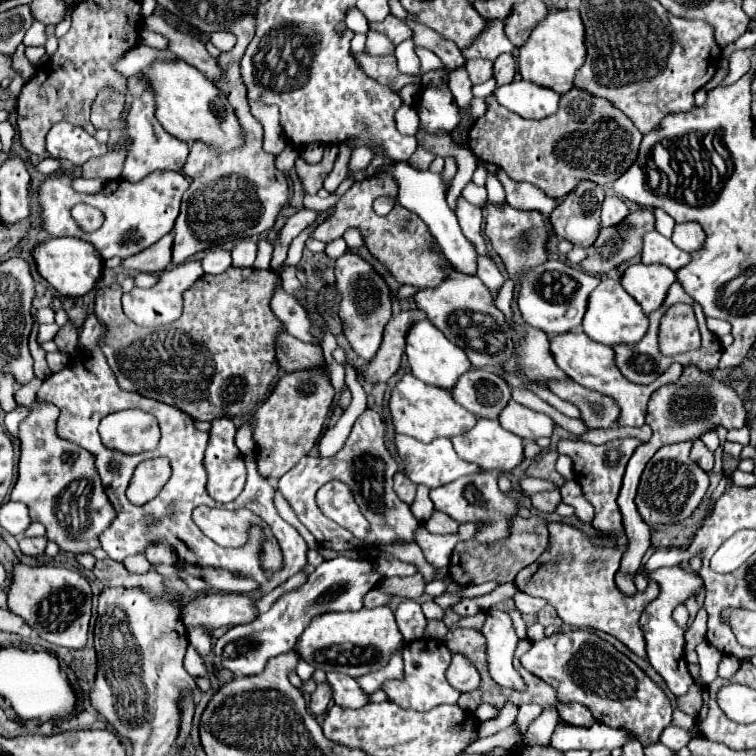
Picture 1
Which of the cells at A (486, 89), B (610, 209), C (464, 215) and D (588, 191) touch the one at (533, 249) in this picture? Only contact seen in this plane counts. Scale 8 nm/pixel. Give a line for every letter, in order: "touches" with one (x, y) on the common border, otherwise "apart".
A: apart
B: apart
C: touches (483, 219)
D: touches (549, 225)

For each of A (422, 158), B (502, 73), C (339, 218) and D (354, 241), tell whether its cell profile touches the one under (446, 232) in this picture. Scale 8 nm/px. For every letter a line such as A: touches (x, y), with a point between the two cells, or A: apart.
A: touches (416, 168)
B: apart
C: touches (395, 202)
D: apart

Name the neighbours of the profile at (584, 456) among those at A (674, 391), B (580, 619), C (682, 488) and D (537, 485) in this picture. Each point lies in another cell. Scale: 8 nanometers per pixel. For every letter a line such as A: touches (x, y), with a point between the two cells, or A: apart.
A: touches (621, 486)
B: touches (601, 538)
C: apart
D: apart

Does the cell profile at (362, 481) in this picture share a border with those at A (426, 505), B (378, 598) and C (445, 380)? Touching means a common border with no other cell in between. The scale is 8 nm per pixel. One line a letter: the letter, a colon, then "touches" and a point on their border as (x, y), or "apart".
A: touches (414, 516)
B: apart
C: apart

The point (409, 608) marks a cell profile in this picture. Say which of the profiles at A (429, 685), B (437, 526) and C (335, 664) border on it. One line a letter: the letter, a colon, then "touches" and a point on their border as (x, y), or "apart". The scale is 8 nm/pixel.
A: touches (414, 640)
B: apart
C: touches (397, 626)

